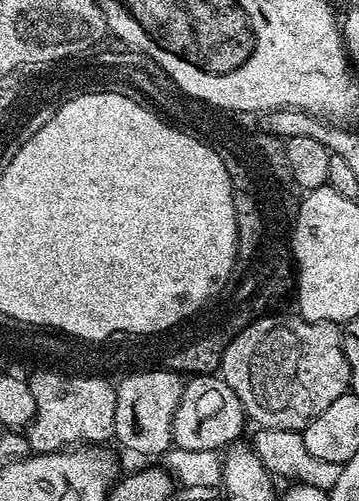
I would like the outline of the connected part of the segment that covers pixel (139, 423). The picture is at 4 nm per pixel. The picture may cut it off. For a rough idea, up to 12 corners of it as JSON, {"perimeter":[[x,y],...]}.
{"perimeter":[[135,370],[115,383],[115,439],[139,455],[173,447],[185,379]]}

